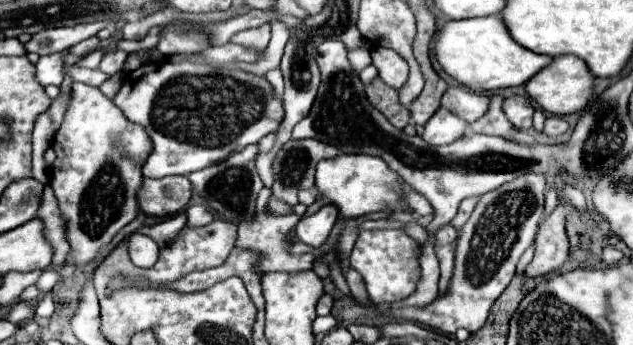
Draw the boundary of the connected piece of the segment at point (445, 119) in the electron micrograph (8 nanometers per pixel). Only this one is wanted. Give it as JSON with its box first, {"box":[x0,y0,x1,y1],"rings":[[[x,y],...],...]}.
{"box":[421,108,467,146],"rings":[[[439,108],[423,126],[421,138],[431,146],[443,146],[463,138],[465,132],[467,132],[467,122],[451,114],[447,108]]]}

